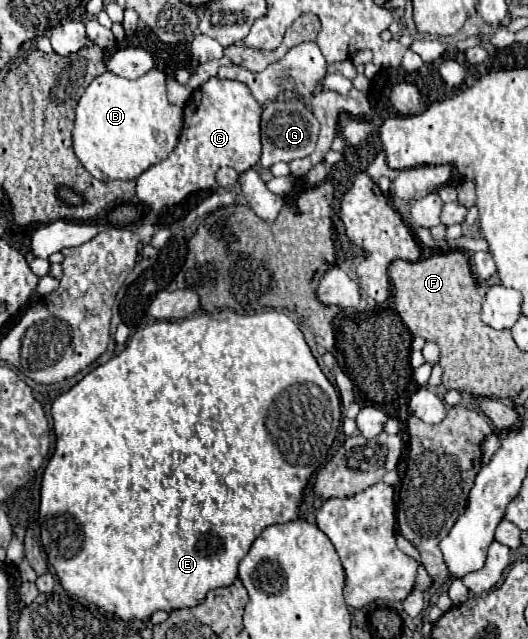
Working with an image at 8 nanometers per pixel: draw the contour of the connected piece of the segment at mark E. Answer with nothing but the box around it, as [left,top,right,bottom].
[40,308,340,620]

